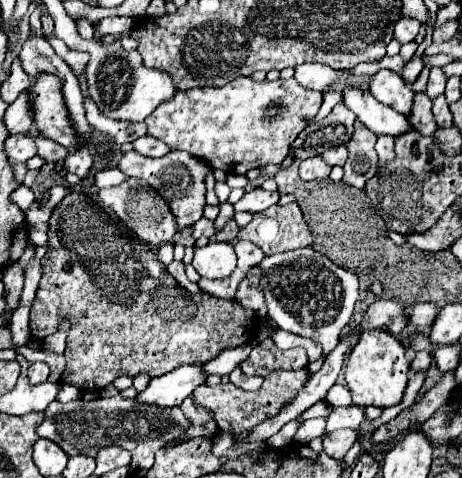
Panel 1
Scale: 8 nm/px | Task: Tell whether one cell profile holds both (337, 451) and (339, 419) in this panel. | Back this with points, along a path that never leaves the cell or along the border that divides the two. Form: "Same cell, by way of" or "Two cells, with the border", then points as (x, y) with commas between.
Two cells, with the border (323, 441), (325, 441), (325, 438), (328, 438), (333, 432), (336, 432), (337, 430), (346, 428), (355, 430)

